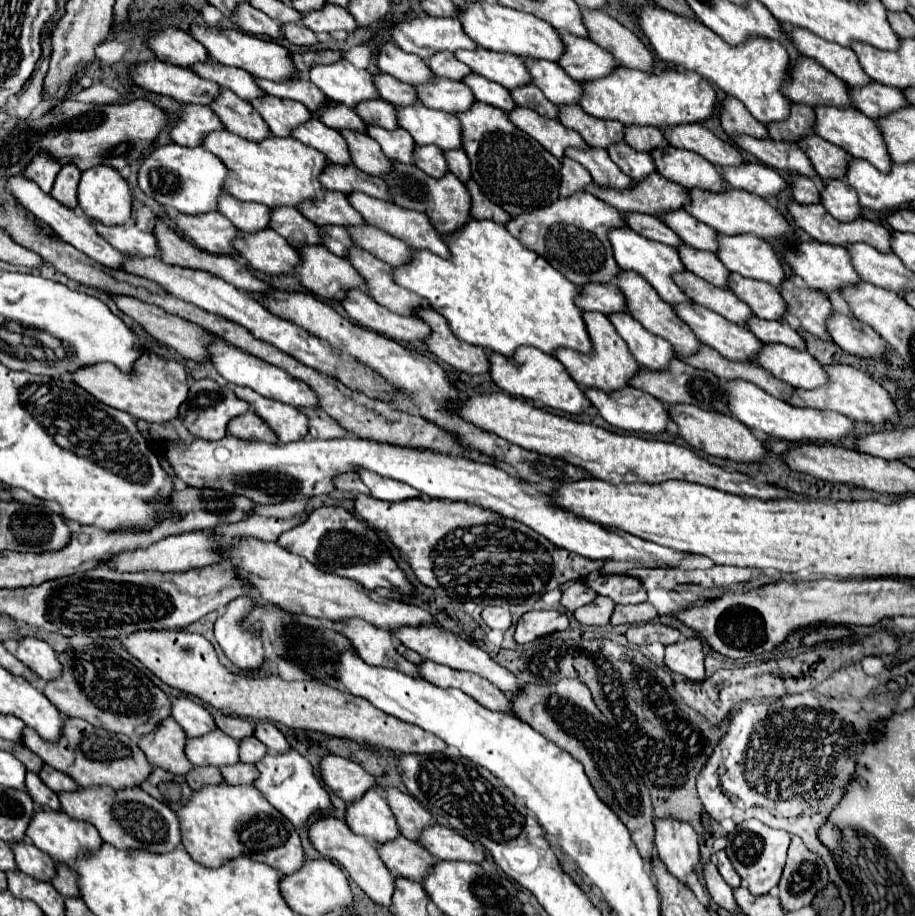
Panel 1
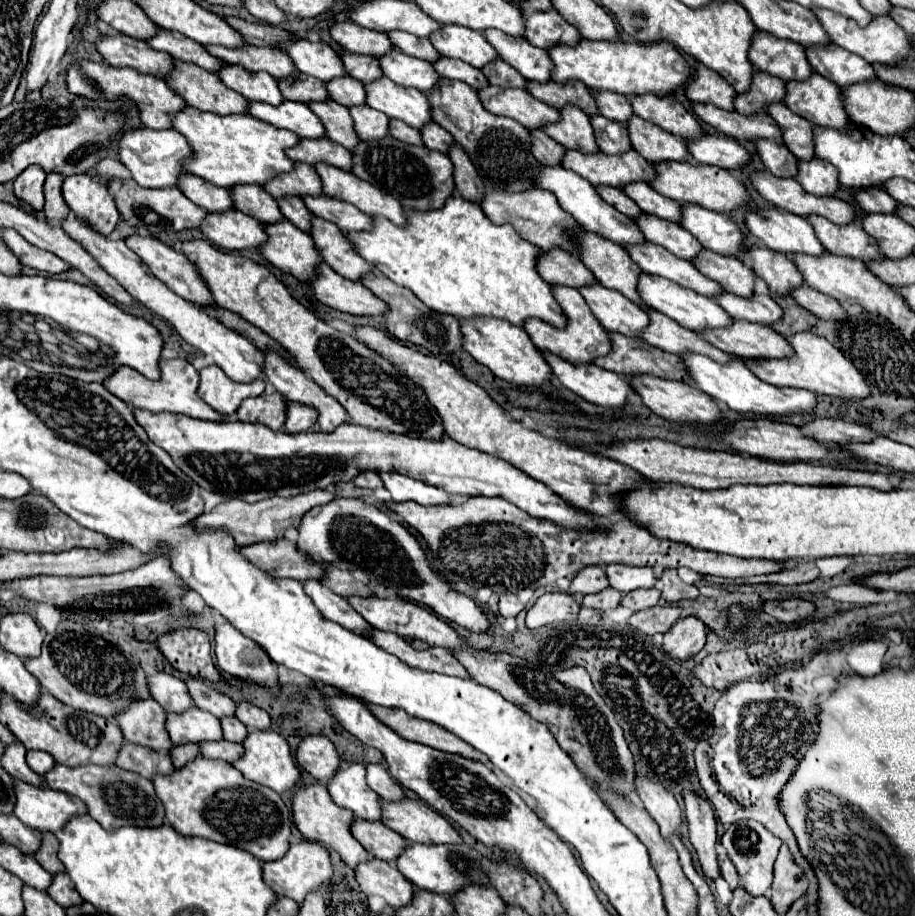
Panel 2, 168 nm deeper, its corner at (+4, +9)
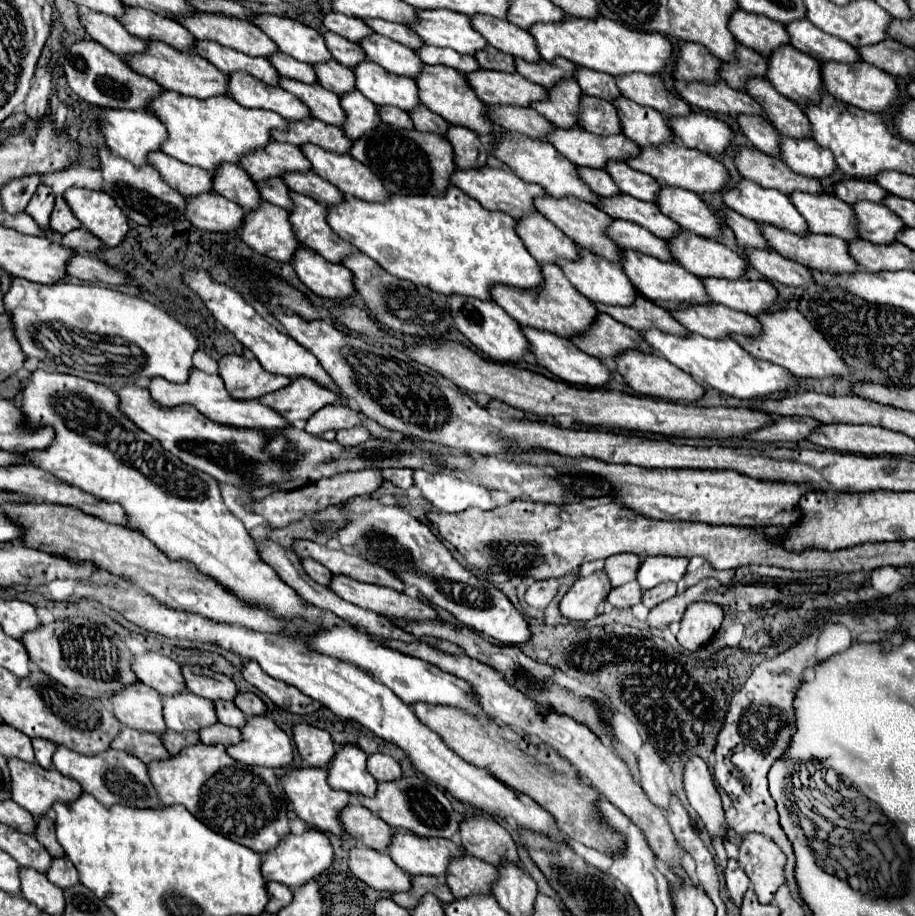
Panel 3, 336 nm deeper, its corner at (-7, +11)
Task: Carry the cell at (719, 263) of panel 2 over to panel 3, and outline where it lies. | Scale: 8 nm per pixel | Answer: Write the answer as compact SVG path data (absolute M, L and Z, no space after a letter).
M682 229L666 243L674 261L700 279L740 279L746 273L746 261L738 253L730 251L726 245L714 239L706 239Z

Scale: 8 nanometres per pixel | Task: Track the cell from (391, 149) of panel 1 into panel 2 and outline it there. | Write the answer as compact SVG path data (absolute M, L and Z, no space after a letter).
M361 105L351 107L349 113L355 121L355 131L361 137L361 141L383 139L385 135L389 135L389 117L381 115L381 111L373 111L371 107Z

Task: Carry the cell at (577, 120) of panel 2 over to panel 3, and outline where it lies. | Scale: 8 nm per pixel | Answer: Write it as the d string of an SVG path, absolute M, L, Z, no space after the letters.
M576 79L572 81L560 81L560 85L554 85L548 89L548 101L538 101L536 105L530 105L538 113L542 113L550 123L556 127L576 127L576 113L580 105L580 85Z

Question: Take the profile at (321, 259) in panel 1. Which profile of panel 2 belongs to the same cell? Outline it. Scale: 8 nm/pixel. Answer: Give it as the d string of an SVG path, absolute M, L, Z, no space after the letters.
M285 219L275 225L265 225L265 231L269 241L261 245L261 253L273 267L291 273L303 283L317 275L317 267L323 259L317 255L309 233L303 233Z

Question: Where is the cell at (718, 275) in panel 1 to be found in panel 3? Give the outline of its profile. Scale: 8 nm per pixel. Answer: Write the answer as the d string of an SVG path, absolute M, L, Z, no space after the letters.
M624 193L616 197L600 197L600 205L596 207L608 213L612 219L626 219L626 221L638 223L660 239L668 239L676 235L676 231L680 231L680 227L670 217L664 217L654 203L648 203L648 201L644 203Z

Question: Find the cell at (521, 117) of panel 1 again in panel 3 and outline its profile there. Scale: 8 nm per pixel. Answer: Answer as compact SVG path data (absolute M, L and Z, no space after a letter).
M476 69L476 73L466 75L466 81L486 105L510 103L528 107L530 101L546 99L546 89L528 81L526 77L520 77L520 73Z

